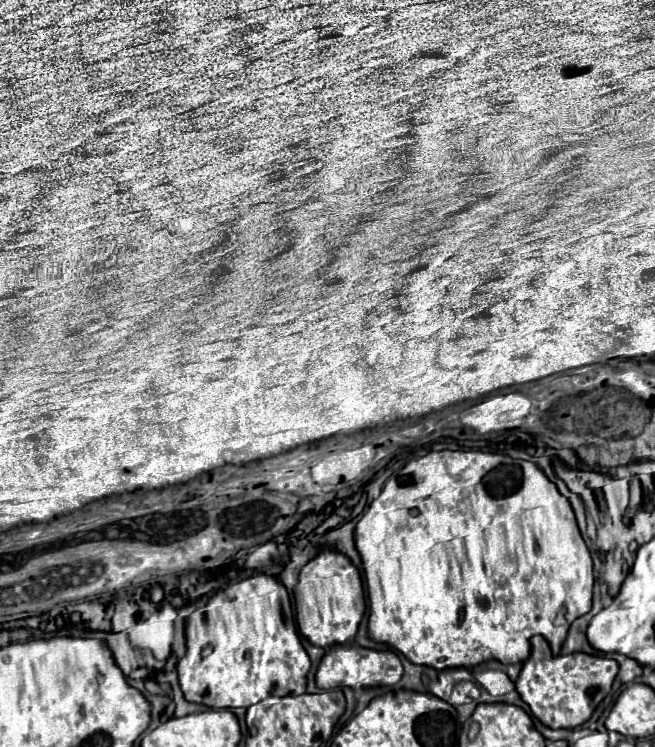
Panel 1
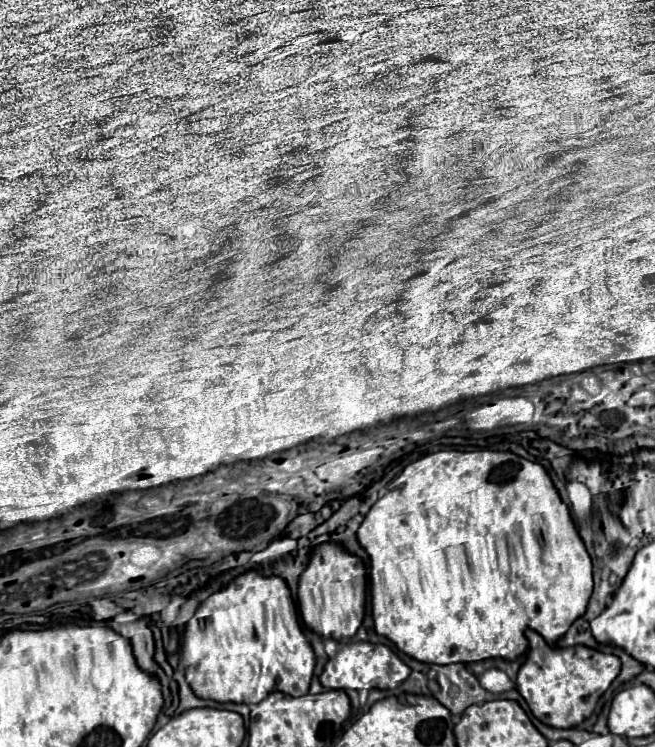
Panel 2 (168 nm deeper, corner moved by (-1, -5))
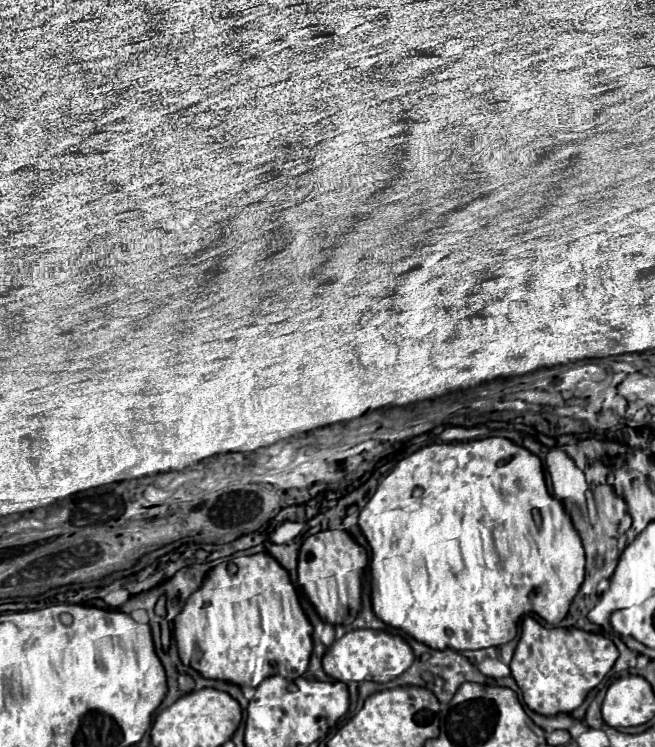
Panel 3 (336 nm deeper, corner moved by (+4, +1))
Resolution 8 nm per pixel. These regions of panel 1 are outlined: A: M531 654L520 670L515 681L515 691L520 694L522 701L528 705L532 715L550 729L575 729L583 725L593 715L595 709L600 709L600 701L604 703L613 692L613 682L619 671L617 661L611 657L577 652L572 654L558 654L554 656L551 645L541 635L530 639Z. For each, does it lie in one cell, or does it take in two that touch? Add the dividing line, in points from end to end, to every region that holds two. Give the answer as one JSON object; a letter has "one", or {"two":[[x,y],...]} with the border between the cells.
{"A":"one"}

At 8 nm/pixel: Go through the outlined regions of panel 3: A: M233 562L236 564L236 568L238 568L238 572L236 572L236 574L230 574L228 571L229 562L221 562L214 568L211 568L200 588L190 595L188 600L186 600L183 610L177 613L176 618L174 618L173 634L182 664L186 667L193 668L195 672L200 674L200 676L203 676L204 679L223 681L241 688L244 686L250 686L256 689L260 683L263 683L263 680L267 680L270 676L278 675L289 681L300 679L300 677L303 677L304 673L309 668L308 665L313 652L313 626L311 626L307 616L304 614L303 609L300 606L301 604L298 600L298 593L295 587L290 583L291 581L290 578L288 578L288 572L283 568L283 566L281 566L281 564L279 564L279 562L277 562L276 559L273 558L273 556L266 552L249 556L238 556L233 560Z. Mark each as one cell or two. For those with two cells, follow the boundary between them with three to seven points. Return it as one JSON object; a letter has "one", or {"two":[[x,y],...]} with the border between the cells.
{"A":"one"}

